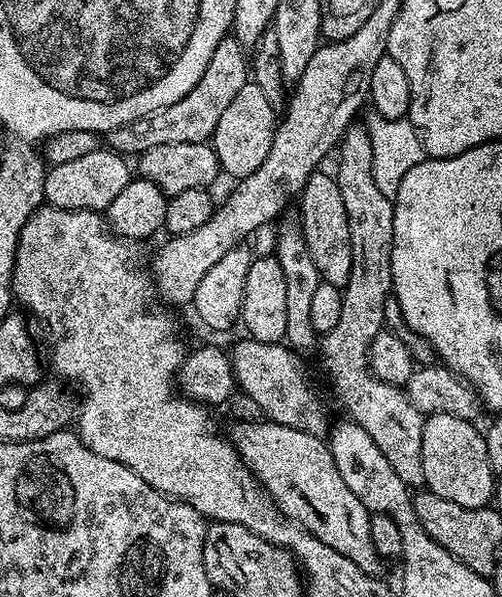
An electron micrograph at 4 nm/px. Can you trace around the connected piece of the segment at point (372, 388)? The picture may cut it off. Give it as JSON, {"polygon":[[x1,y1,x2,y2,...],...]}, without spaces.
{"polygon":[[363,124,349,125,343,137,340,138,338,154,340,162,334,168,334,176,338,183,338,191,342,191,342,203,346,207,346,219,350,223,350,243,352,244,352,266,350,279,342,287,342,315,338,324,323,334,318,341,318,354,324,369,328,372,328,381,340,400,340,405,345,409,347,416,374,443,378,443,378,451,386,455,390,467,398,471,398,479,402,479,410,487,424,485,424,472,422,471,422,431,426,417,423,413,408,402,407,392,401,386,391,385,372,374,368,367,368,348,384,328,384,304,392,293,392,244,394,243,394,211,392,210,393,198,382,195,378,183,374,183,374,159,370,151,370,135]]}

